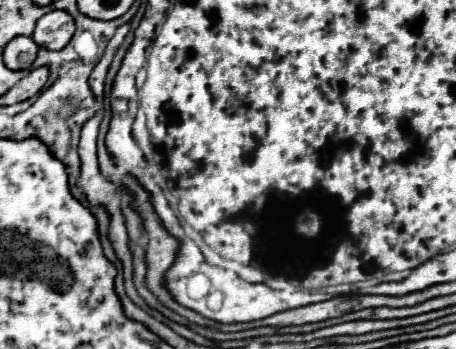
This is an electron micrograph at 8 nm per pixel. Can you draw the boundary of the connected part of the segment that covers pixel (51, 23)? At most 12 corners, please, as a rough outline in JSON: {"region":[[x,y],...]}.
{"region":[[51,10],[37,20],[33,40],[61,50],[75,32],[69,12]]}

